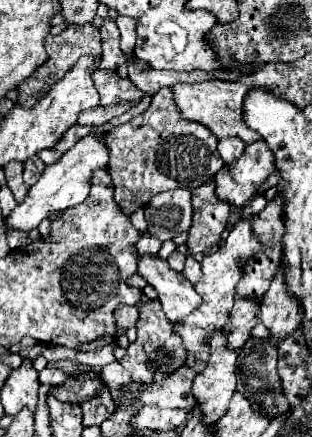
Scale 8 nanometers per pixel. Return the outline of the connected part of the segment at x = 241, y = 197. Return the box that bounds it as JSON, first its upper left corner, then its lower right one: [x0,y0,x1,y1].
[215,141,275,207]

